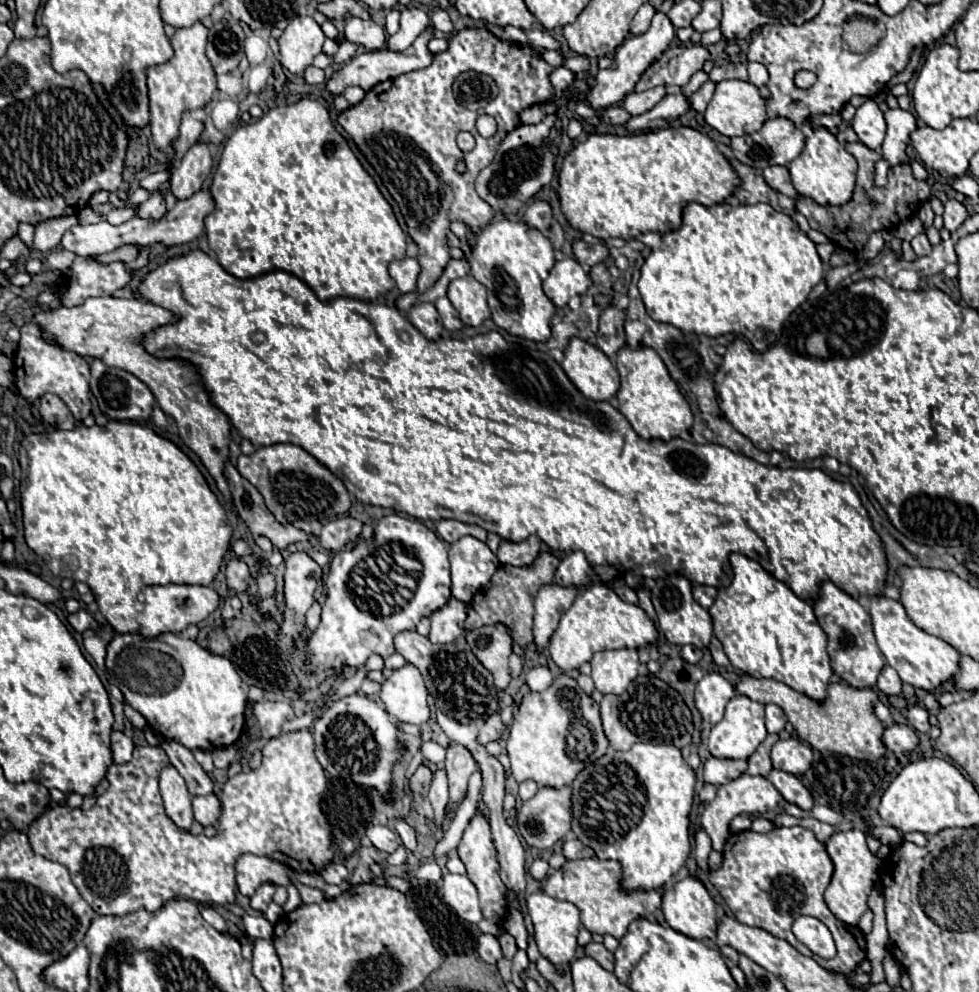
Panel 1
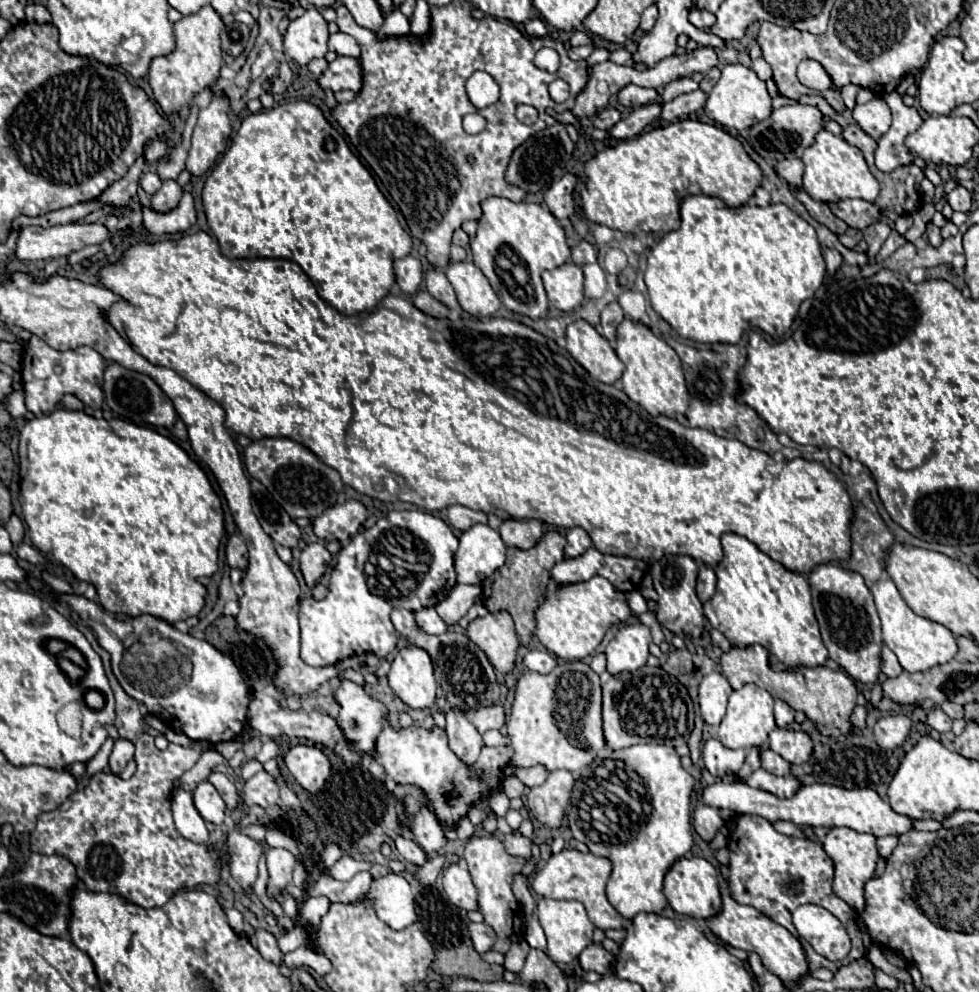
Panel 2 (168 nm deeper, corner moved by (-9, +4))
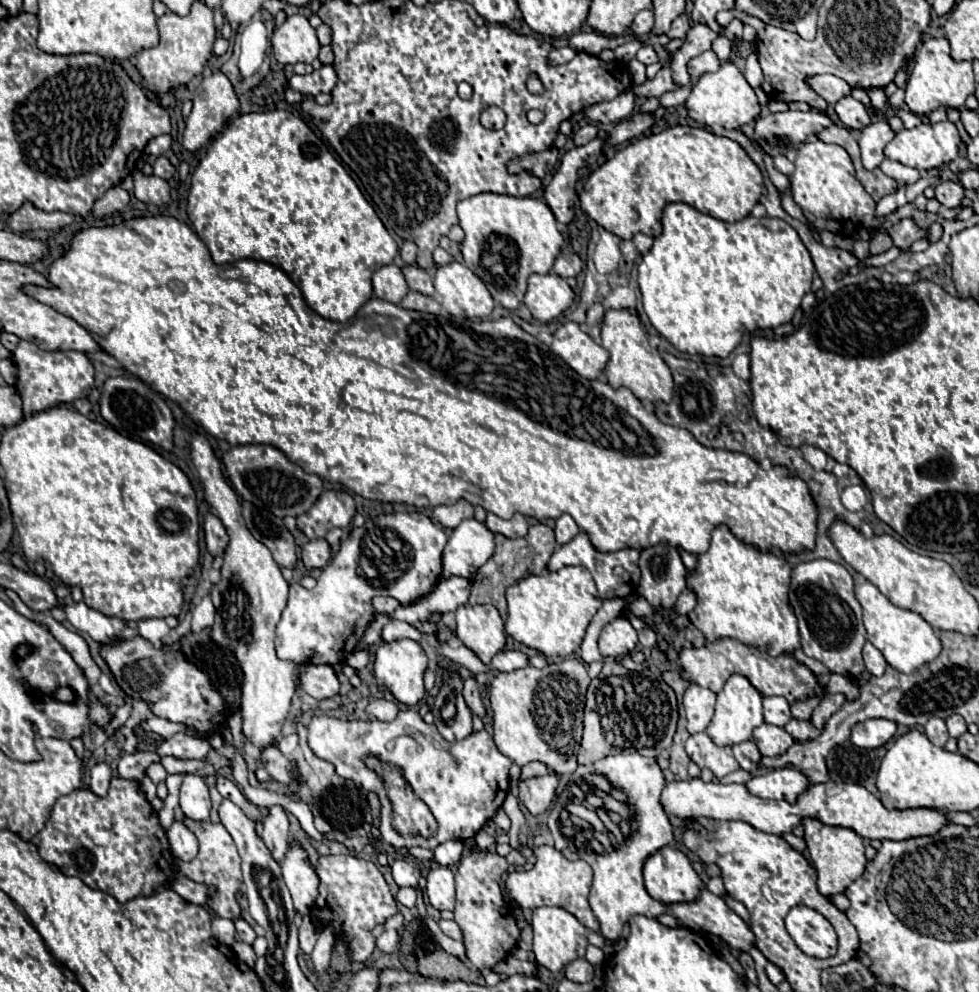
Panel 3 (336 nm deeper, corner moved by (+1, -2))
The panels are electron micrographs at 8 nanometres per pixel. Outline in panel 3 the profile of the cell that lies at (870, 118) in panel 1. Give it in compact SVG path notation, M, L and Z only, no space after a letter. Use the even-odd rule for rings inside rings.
M851 95L839 99L835 103L835 111L837 111L839 119L851 129L863 129L865 125L871 123L871 117L869 117L865 105L859 103L857 99L853 99Z

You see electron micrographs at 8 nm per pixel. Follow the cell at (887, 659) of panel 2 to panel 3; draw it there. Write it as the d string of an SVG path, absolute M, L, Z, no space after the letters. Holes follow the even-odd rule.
M869 641L863 645L863 661L865 661L865 669L871 673L871 675L883 675L885 673L885 667L887 667L887 661L885 657L881 655L879 649L875 649Z

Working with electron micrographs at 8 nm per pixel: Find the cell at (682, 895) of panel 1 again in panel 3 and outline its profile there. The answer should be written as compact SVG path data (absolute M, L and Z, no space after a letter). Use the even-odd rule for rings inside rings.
M669 845L645 859L643 877L647 893L661 903L693 901L703 885L687 855Z

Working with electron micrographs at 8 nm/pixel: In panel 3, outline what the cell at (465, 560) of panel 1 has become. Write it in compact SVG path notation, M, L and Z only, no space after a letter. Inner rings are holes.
M463 519L453 529L447 547L443 551L443 575L459 575L473 579L477 569L493 555L495 541L493 533L477 519Z

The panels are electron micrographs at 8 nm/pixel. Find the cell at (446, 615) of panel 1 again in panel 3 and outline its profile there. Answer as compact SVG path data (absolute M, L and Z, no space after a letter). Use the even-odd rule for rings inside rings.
M461 577L447 579L443 583L437 583L437 587L433 587L433 591L429 595L423 595L417 603L411 603L409 607L405 607L405 605L397 607L393 617L407 621L407 623L427 621L427 617L435 611L449 613L449 611L455 611L457 607L465 605L469 599L469 591L471 591L469 579L461 579Z

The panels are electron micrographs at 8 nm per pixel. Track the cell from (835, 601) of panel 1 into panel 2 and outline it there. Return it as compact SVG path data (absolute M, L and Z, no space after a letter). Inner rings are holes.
M825 563L811 571L809 575L813 609L821 627L821 637L829 649L829 657L839 663L855 681L863 685L873 685L881 673L881 623L873 603L873 595L867 589L859 573L847 571L839 565Z

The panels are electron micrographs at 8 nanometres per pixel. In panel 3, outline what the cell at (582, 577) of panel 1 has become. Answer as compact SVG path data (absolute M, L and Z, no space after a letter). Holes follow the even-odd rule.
M565 513L555 521L555 537L557 537L559 545L571 541L577 533L579 533L579 527L577 527L577 523L575 523L575 519L571 515Z

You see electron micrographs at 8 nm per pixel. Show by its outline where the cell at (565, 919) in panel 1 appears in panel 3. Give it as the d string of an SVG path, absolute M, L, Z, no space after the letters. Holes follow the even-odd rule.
M539 907L533 911L533 953L537 963L547 967L551 973L565 969L567 963L585 955L587 949L587 929L565 909L561 907Z

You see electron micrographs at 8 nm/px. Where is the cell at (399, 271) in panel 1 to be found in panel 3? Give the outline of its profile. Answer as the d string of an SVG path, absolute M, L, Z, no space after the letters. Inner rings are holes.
M385 265L379 267L373 273L373 293L379 299L385 299L389 303L401 303L401 299L407 295L409 287L405 283L405 277L397 265Z

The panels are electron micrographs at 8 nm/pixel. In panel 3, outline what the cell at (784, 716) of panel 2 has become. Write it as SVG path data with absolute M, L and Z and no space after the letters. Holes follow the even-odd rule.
M763 697L763 711L765 711L765 721L777 727L785 727L791 719L789 711L789 701L785 697Z

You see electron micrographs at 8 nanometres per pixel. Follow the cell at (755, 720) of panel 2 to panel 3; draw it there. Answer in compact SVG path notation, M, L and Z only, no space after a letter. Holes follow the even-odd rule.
M731 675L725 683L725 687L717 693L717 705L715 715L705 729L705 733L713 739L717 745L737 745L751 739L751 733L755 727L763 725L763 707L761 707L761 693L749 683L743 675Z

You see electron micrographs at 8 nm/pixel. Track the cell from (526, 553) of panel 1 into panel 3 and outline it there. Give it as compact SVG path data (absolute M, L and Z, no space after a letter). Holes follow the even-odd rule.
M487 513L487 519L485 519L485 525L493 531L493 533L501 533L509 539L515 539L515 537L525 537L527 535L527 529L529 529L529 523L523 515L513 515L513 519L499 519L497 515L493 513Z

